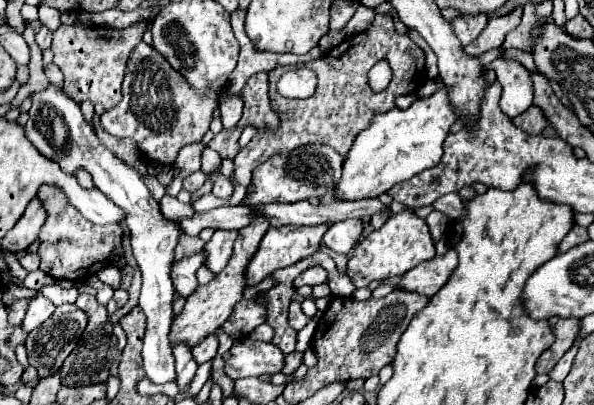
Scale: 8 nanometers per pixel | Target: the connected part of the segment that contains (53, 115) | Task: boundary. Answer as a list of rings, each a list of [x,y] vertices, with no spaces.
[[[50,83],[44,91],[32,93],[32,107],[28,115],[30,115],[28,123],[24,125],[26,137],[44,157],[56,161],[62,167],[62,171],[68,175],[74,175],[78,169],[88,171],[92,175],[94,187],[100,189],[112,203],[116,203],[128,213],[126,225],[130,229],[132,251],[142,271],[140,309],[146,315],[146,337],[144,337],[144,349],[142,349],[144,371],[152,383],[174,381],[176,379],[174,355],[168,343],[168,333],[174,319],[174,313],[172,313],[174,287],[170,283],[170,263],[174,259],[174,247],[182,231],[178,231],[174,223],[164,219],[164,215],[160,213],[158,201],[152,199],[144,183],[144,177],[134,167],[130,167],[124,159],[116,157],[112,151],[108,151],[100,143],[100,139],[96,137],[96,131],[84,119],[80,105],[74,99],[70,99],[60,87]]]

